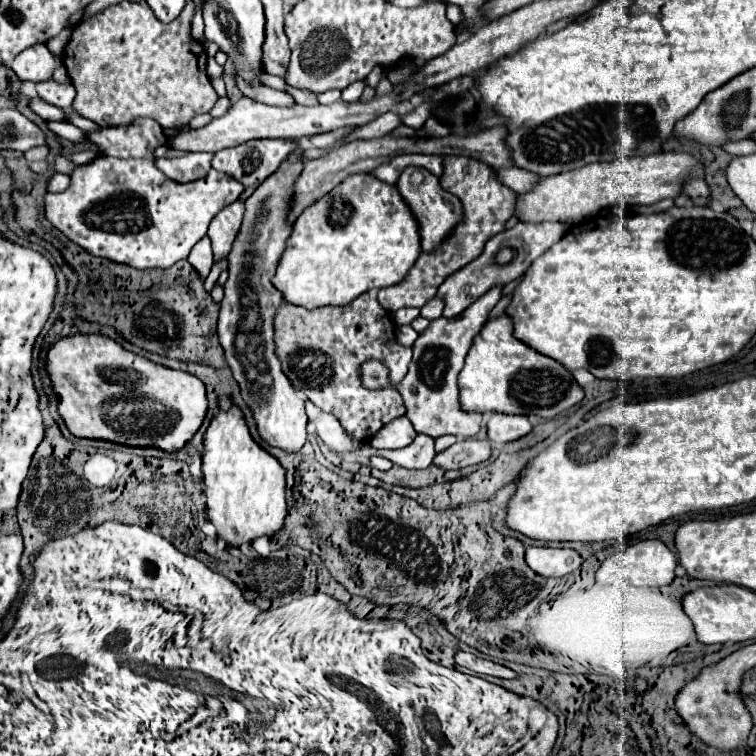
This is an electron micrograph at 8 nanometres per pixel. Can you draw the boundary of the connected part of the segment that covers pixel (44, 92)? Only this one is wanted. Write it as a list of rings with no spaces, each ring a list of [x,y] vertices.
[[[46,80],[46,82],[40,82],[36,84],[36,90],[38,90],[38,96],[58,108],[64,108],[64,110],[70,110],[72,104],[74,104],[74,86],[72,84],[58,84],[54,80]]]

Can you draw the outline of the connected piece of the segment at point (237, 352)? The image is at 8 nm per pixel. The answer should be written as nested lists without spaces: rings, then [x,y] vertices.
[[[296,140],[296,148],[280,162],[278,170],[270,174],[246,200],[242,228],[238,230],[232,250],[228,254],[228,282],[224,284],[224,300],[220,302],[218,336],[226,352],[226,362],[240,384],[242,398],[252,408],[260,436],[282,450],[296,452],[306,442],[306,412],[304,400],[284,374],[274,344],[274,316],[284,302],[282,292],[272,284],[280,256],[292,234],[288,214],[294,200],[294,184],[304,168],[304,148]]]

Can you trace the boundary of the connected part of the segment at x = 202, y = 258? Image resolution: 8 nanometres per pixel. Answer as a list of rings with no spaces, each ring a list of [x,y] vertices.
[[[204,236],[200,242],[196,242],[196,246],[192,248],[190,256],[188,256],[188,262],[200,272],[202,278],[208,276],[210,268],[212,268],[212,262],[214,262],[214,254],[212,254],[212,242],[208,236]]]

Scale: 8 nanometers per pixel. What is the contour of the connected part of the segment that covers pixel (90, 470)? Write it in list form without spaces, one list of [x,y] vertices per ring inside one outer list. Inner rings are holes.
[[[96,452],[84,466],[84,478],[94,486],[108,486],[118,470],[118,462],[102,452]]]

